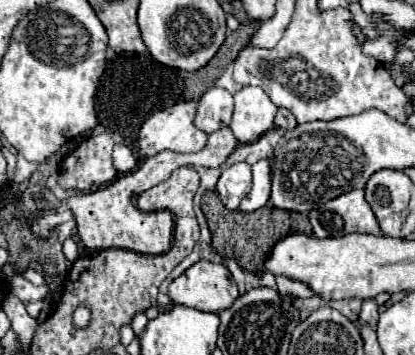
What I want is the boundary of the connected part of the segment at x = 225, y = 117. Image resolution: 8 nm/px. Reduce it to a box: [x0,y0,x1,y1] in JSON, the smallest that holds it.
[195,87,233,133]

